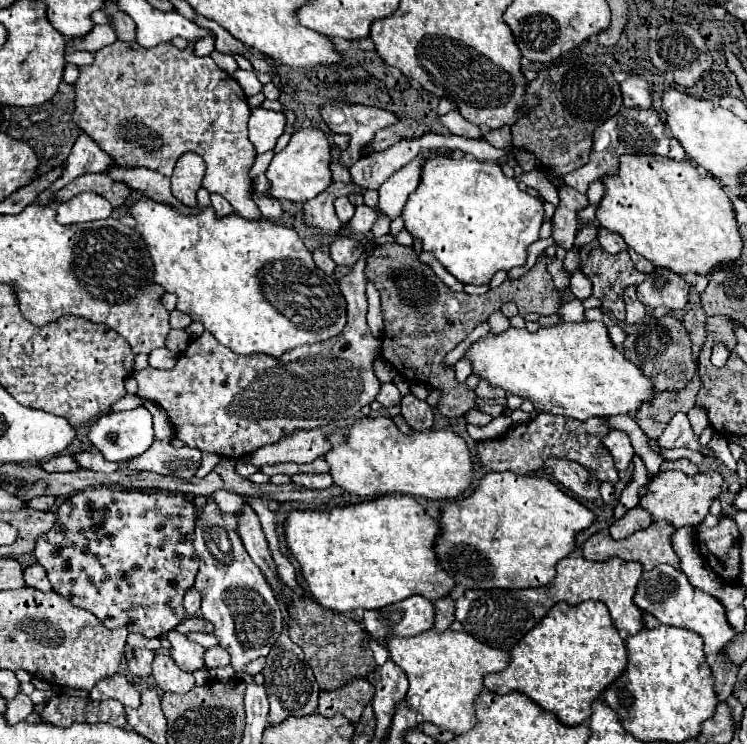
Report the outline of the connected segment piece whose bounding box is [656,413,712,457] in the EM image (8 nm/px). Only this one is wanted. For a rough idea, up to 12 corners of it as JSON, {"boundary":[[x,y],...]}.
{"boundary":[[686,413],[672,417],[656,441],[662,449],[688,447],[712,457],[692,431]]}

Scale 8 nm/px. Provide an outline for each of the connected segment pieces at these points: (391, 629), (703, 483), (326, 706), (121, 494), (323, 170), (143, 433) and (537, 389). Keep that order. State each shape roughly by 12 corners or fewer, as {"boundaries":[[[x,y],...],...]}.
{"boundaries":[[[420,595],[364,613],[380,645],[428,631],[434,605]],[[664,471],[640,505],[654,521],[696,527],[722,493],[718,471]],[[352,679],[320,691],[318,713],[342,713],[358,723],[372,695],[372,683]],[[86,489],[36,545],[52,589],[160,637],[194,585],[184,495]],[[300,129],[276,153],[268,197],[306,203],[330,183],[330,143]],[[146,407],[100,415],[90,443],[108,461],[142,455],[154,441]],[[602,321],[486,335],[490,385],[578,421],[634,415],[652,381]]]}

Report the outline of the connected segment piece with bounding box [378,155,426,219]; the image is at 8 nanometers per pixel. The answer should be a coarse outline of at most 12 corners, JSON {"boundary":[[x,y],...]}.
{"boundary":[[416,155],[378,189],[378,209],[402,215],[420,185],[426,155]]}

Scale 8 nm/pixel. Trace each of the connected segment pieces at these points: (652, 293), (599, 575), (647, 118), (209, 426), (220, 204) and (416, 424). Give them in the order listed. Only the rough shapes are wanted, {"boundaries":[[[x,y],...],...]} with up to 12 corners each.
{"boundaries":[[[658,267],[638,285],[652,309],[684,309],[690,285]],[[566,557],[538,589],[468,589],[454,617],[488,647],[512,651],[552,605],[606,603],[636,635],[642,565]],[[622,107],[594,131],[582,169],[564,175],[580,193],[618,173],[618,159],[668,155],[658,111]],[[366,257],[338,337],[238,357],[204,331],[136,371],[184,445],[230,459],[376,399]],[[212,193],[210,201],[218,217],[232,213],[230,203]],[[412,393],[402,399],[402,417],[414,431],[434,423],[434,411]]]}

